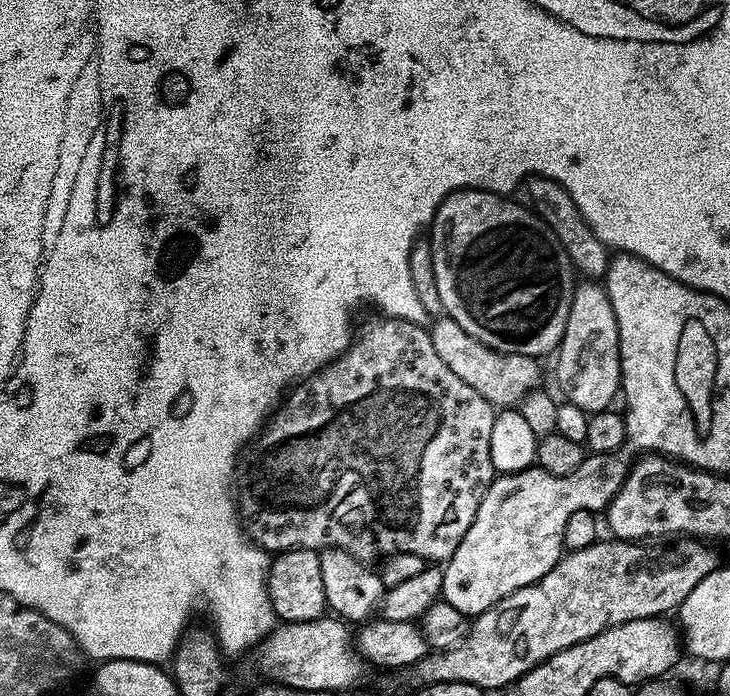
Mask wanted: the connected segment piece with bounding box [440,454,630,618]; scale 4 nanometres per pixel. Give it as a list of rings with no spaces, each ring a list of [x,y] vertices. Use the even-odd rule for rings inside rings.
[[[609,454],[585,455],[582,466],[566,476],[555,476],[538,466],[497,475],[482,498],[482,506],[478,506],[478,514],[474,514],[474,522],[470,522],[470,530],[466,530],[466,538],[458,542],[458,550],[454,550],[452,557],[443,565],[440,595],[445,602],[462,615],[475,618],[502,602],[502,598],[514,594],[514,590],[522,590],[522,586],[530,586],[550,574],[565,551],[564,531],[570,514],[578,510],[603,513],[614,494],[618,494],[630,464],[616,459],[620,458],[610,458]]]

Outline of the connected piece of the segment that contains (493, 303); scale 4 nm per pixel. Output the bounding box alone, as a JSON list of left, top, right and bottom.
[430,188,578,358]

